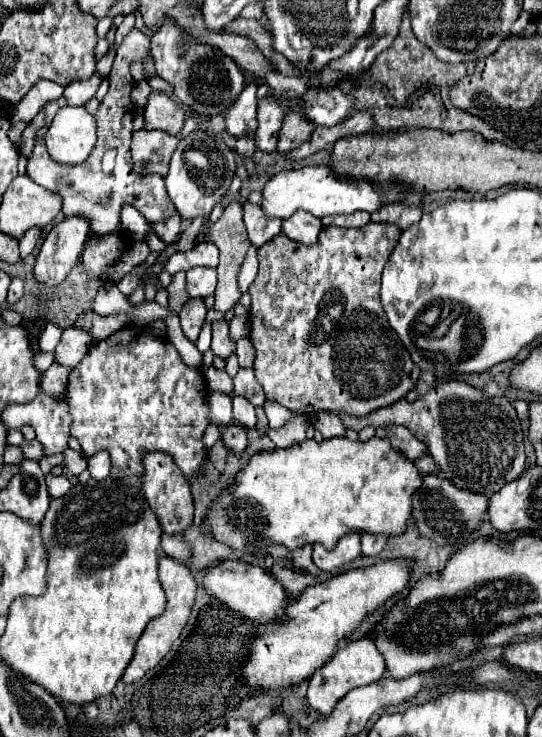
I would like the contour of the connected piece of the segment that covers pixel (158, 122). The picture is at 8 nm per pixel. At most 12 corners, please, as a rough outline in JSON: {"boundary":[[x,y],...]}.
{"boundary":[[150,92],[144,128],[176,136],[182,106],[164,92]]}

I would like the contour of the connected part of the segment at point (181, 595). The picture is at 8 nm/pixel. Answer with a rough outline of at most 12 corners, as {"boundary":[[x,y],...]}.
{"boundary":[[160,558],[164,614],[140,636],[122,680],[138,682],[184,630],[198,582],[186,564]]}

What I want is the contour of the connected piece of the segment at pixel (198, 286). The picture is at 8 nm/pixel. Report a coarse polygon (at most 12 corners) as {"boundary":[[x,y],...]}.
{"boundary":[[216,268],[186,272],[192,298],[208,298],[216,288]]}

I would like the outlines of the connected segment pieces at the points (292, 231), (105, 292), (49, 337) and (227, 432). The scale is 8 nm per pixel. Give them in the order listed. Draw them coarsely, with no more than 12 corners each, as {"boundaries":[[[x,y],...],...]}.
{"boundaries":[[[298,210],[282,220],[282,234],[300,244],[314,244],[320,218]],[[114,282],[100,286],[92,312],[128,312],[134,306]],[[46,324],[40,352],[54,352],[62,336],[56,324]],[[226,426],[222,442],[234,454],[246,448],[246,430]]]}

